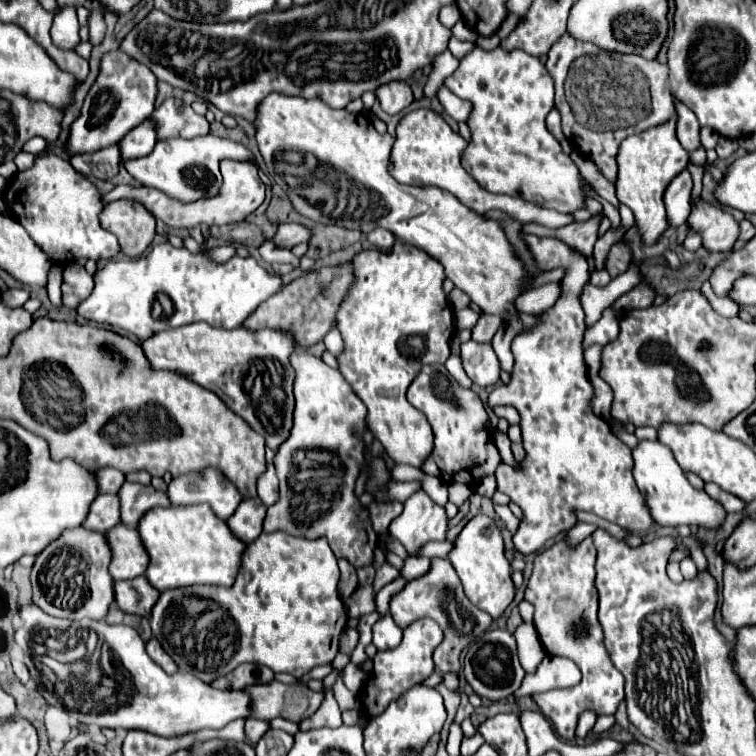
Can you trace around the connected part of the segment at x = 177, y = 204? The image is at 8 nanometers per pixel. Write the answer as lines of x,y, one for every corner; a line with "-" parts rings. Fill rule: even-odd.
223,159
219,163
220,172
223,176
223,184
219,193
215,197
209,199
201,199
201,201
191,201
191,203
183,203
179,199
171,199
165,193
153,189
153,187
127,187
127,185
117,185
113,187
109,193
101,195
103,205
117,201
117,199
135,199
141,205
145,205
157,219
161,219
163,223
167,223
169,227
177,227
177,229
191,229
195,225
229,225
229,223
239,223
245,217
249,217
265,199
265,185
259,179
257,167
253,161
233,161
233,159

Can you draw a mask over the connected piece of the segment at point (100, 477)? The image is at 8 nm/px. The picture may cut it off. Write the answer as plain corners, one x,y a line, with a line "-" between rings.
115,469
107,471
97,471
97,483
99,483
99,493
117,493
121,489
121,483
125,481
125,475

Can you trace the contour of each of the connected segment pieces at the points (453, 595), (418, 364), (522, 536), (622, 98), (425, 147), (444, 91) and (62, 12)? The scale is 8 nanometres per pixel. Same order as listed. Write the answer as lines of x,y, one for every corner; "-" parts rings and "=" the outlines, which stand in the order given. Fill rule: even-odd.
433,559
431,571
415,581
409,581
401,593
397,593
391,601
391,617
395,619
395,623
405,629
409,627
413,621
429,617
435,623
439,623
439,627
445,633
443,643
435,649
435,665
439,667
441,673
459,673
461,671
461,651
475,639
479,637
485,629
489,629
491,625
491,615
487,615
485,611
477,609
475,605
471,605
471,601
465,597
461,581
455,573
455,569
451,567
451,563
447,559
=
397,241
391,249
363,251
355,255
351,263
355,269
355,283
351,285
351,291
337,315
337,329
345,341
345,351
337,357
341,365
339,371
351,383
355,395
365,403
367,427
383,443
387,455
397,465
421,469
433,451
433,431
425,415
411,407
411,403
405,399
405,393
411,385
411,379
415,379
415,373
419,373
425,363
445,363
451,355
447,341
455,333
455,325
453,309
447,301
447,295
443,293
443,265
429,253
403,241
=
523,235
523,239
531,247
533,257
541,269
549,271
555,267
565,267
565,277
561,281
563,295
549,311
539,315
541,323
515,337
511,345
511,351
515,355
511,383
503,387
495,387
487,401
491,409
495,409
497,405
511,405
521,415
519,425
523,431
523,447
527,451
527,457
523,461
523,471
515,471
513,467
505,463
501,463
495,471
497,489
501,493
507,493
511,501
517,503
523,511
517,533
513,535
515,549
519,553
539,551
547,539
553,539
555,535
559,535
565,529
571,529
577,523
573,515
575,509
587,511
601,519
617,523
619,527
627,531
647,531
653,525
653,521
647,511
647,505
643,503
643,495
639,495
639,489
633,479
631,449
613,435
611,427
601,417
597,417
589,405
593,397
593,387
587,377
587,365
585,365
583,349
581,349
583,333
587,325
585,325
585,311
579,303
579,291
589,281
587,259
571,251
571,247
567,247
565,243
557,239
541,239
535,235
=
565,33
549,49
549,59
545,65
551,77
555,79
555,107
561,113
565,137
587,159
591,159
603,171
603,175
613,183
617,179
615,159
621,141
633,135
635,131
659,125
675,115
673,95
667,83
669,67
661,65
659,61
647,61
641,55
611,53
595,47
593,43
579,41
569,33
-
563,81
565,81
565,93
563,93
-
653,109
655,109
655,117
653,117
-
597,131
609,131
609,133
597,133
=
417,109
407,113
399,125
397,125
397,137
391,149
391,167
389,173
395,181
405,183
405,185
419,185
419,187
439,187
443,191
449,191
455,195
465,207
471,211
483,215
489,209
501,209
515,217
517,221
525,223
537,223
543,227
565,227
573,223
575,219
569,215
559,215
557,211
547,211
543,207
535,207
533,203
523,203
523,199
507,197
507,195
491,195
489,191
483,191
471,175
461,167
461,151
465,147
465,139
455,133
441,115
429,111
429,109
=
445,85
439,87
437,99
441,101
445,113
447,113
451,119
455,119
455,121
467,121
467,115
469,115
469,111
471,111
471,103
459,99
459,97
457,97
455,93
451,93
=
69,5
59,7
59,11
53,17
51,39
61,49
73,49
81,41
79,39
79,21
77,21
73,7

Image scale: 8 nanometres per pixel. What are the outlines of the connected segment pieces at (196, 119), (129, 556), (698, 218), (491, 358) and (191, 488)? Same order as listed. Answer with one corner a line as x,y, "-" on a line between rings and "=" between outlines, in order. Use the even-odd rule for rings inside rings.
167,99
159,109
153,111
151,119
157,121
159,139
183,137
193,139
209,133
209,123
203,115
197,115
191,107
183,105
179,99
=
119,523
119,527
113,527
105,535
113,551
111,577
115,581
125,581
125,579
135,579
139,575
145,575
149,567
149,555
143,547
137,527
127,527
=
697,199
691,205
691,215
687,225
703,237
703,247
707,251
731,251
739,237
739,225
727,211
=
467,341
461,345
461,363
469,379
479,387
489,387
499,381
499,359
491,345
=
215,467
175,477
169,483
167,497
171,505
207,503
223,521
227,521
243,501
237,487

